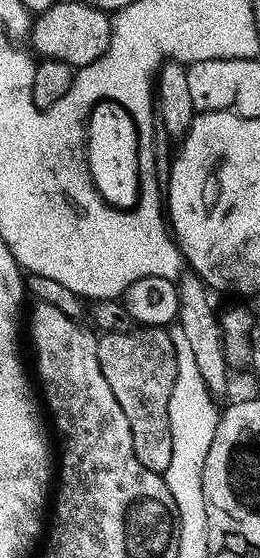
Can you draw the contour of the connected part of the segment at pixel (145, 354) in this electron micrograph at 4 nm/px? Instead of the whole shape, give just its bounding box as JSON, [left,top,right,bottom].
[96,328,178,475]

